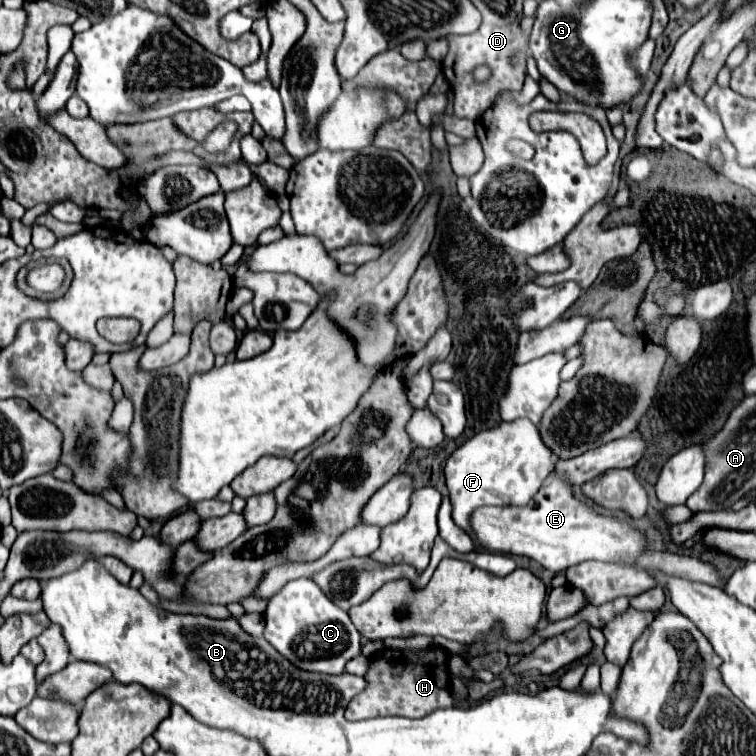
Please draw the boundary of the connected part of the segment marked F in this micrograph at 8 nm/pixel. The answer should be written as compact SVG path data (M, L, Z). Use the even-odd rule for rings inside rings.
M531 421L501 423L493 429L481 431L463 443L447 461L447 487L453 503L453 521L475 541L475 549L483 547L471 531L471 515L479 507L525 507L525 503L537 493L547 475L555 471L559 459L543 443L539 429Z

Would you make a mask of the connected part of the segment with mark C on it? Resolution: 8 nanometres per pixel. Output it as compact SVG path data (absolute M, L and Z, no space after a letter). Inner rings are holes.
M313 579L289 581L271 597L265 617L265 639L297 669L325 675L341 675L345 663L361 653L361 635L347 611L337 607Z

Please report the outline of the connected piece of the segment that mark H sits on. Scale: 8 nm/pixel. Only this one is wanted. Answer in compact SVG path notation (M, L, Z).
M431 647L427 651L393 651L385 649L379 655L373 657L371 669L365 675L369 681L369 689L365 693L359 693L349 703L345 717L349 721L359 719L371 719L381 715L401 715L401 717L423 717L425 713L431 713L437 707L445 705L469 705L467 701L455 701L449 689L449 673L445 665L447 657L437 647Z

